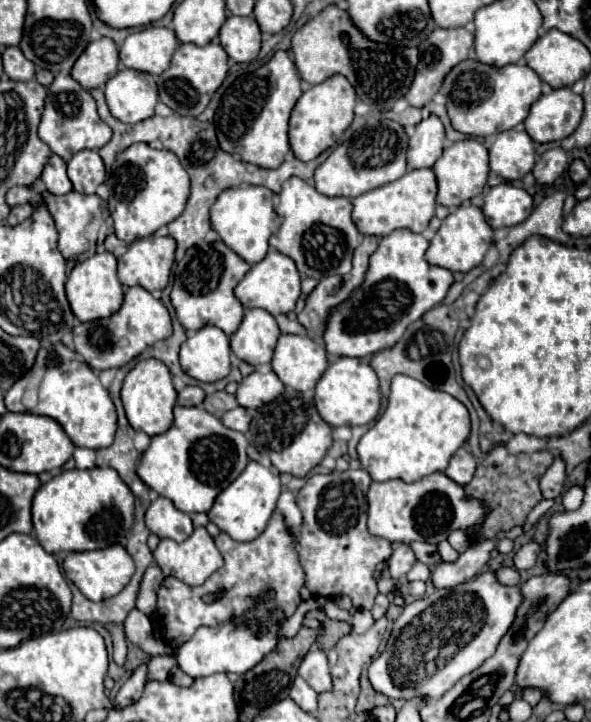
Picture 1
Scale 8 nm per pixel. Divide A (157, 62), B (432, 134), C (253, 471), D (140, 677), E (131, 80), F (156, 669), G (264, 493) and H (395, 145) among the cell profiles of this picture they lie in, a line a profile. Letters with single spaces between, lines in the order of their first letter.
A
B
C G
D
E
F
H

